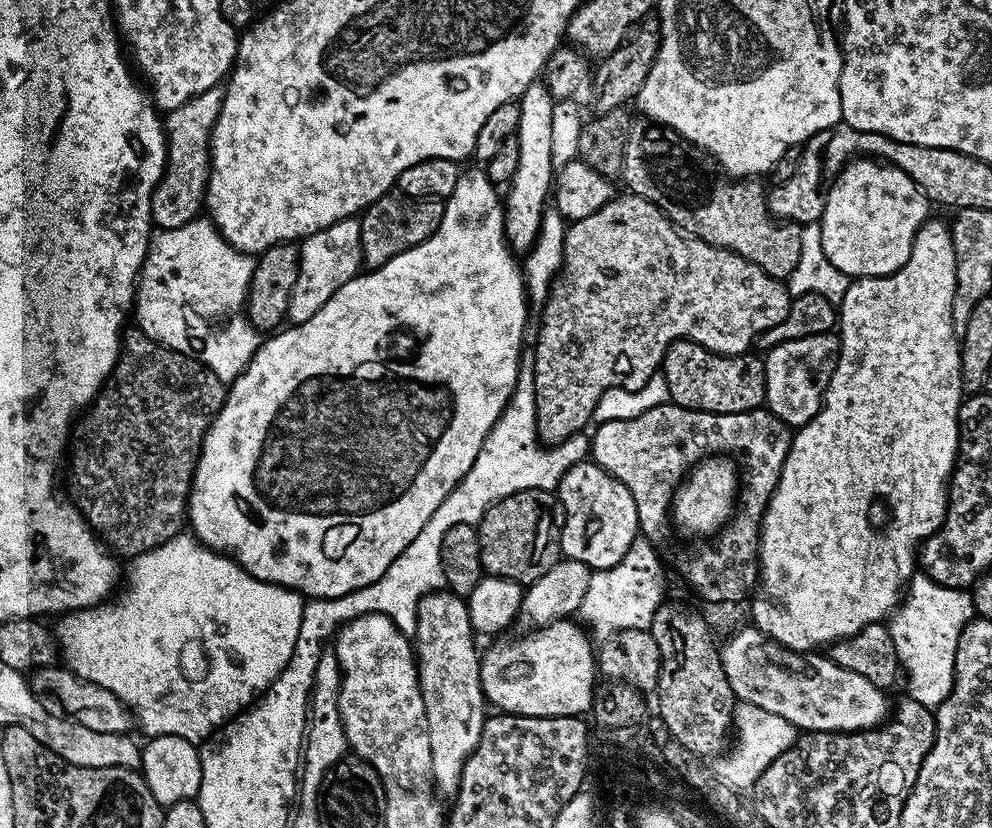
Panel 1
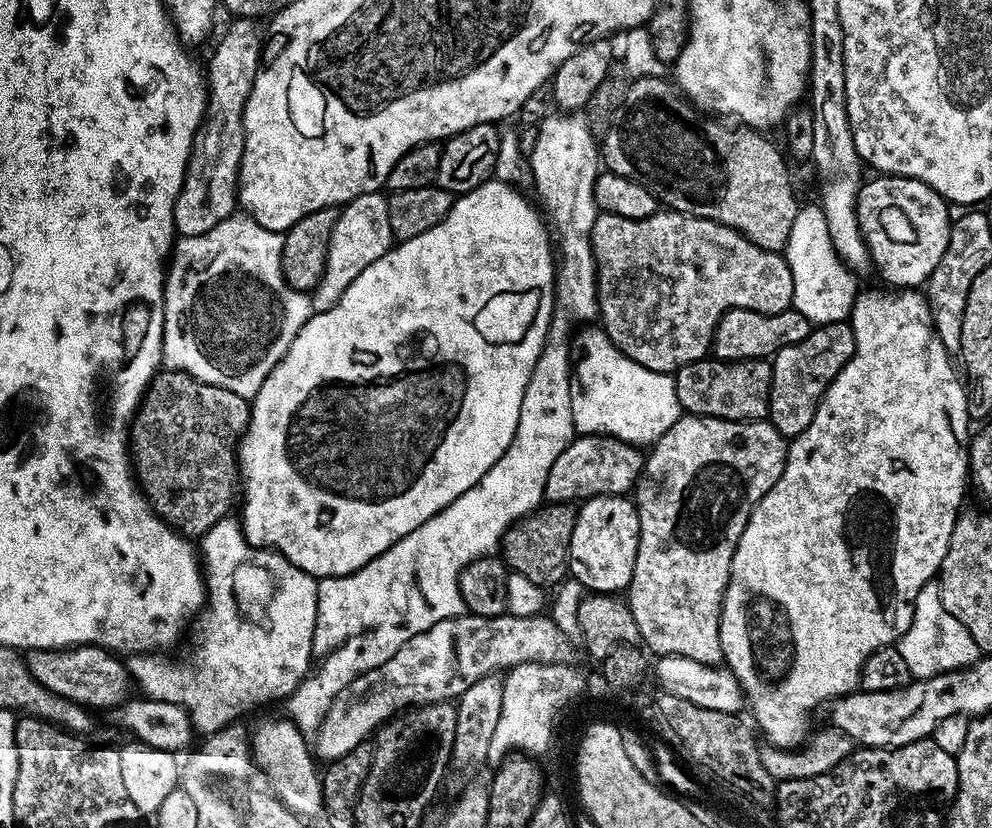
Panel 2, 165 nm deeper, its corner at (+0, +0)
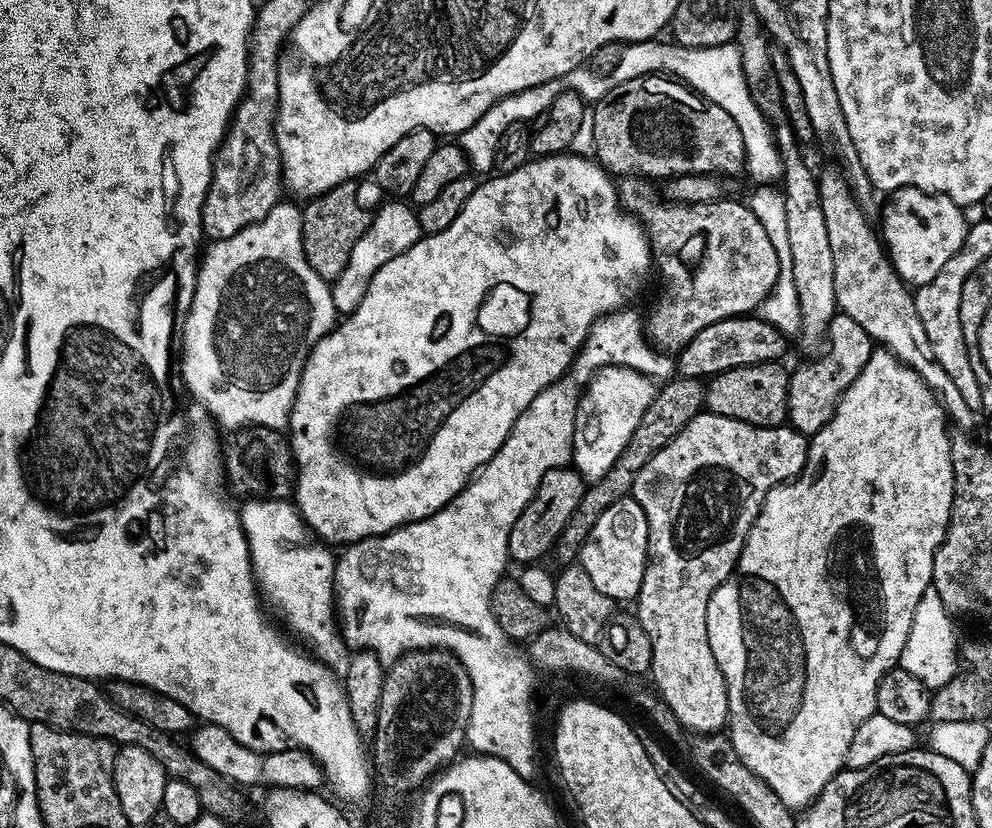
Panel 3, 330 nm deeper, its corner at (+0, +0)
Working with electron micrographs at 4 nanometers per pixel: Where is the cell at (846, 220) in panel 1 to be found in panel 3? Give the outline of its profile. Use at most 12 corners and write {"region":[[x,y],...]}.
{"region":[[900,188],[882,243],[900,279],[930,282],[962,246],[948,196]]}

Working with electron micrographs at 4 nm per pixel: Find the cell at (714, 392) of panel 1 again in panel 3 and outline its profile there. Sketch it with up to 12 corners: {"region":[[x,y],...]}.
{"region":[[747,364],[707,381],[704,408],[759,428],[788,419],[789,369]]}

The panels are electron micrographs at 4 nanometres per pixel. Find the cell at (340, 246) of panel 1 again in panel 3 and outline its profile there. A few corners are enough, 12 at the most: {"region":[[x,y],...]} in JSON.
{"region":[[392,198],[354,242],[331,281],[341,317],[358,310],[370,278],[422,233],[417,209]]}

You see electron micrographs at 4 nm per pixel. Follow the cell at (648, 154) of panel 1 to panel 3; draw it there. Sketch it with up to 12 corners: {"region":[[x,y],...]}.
{"region":[[664,74],[591,109],[613,177],[735,177],[734,118]]}

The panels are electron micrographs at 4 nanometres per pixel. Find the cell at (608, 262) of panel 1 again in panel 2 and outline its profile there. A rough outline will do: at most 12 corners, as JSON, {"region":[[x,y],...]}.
{"region":[[600,212],[600,316],[675,374],[730,310],[793,307],[781,253],[730,226]]}

